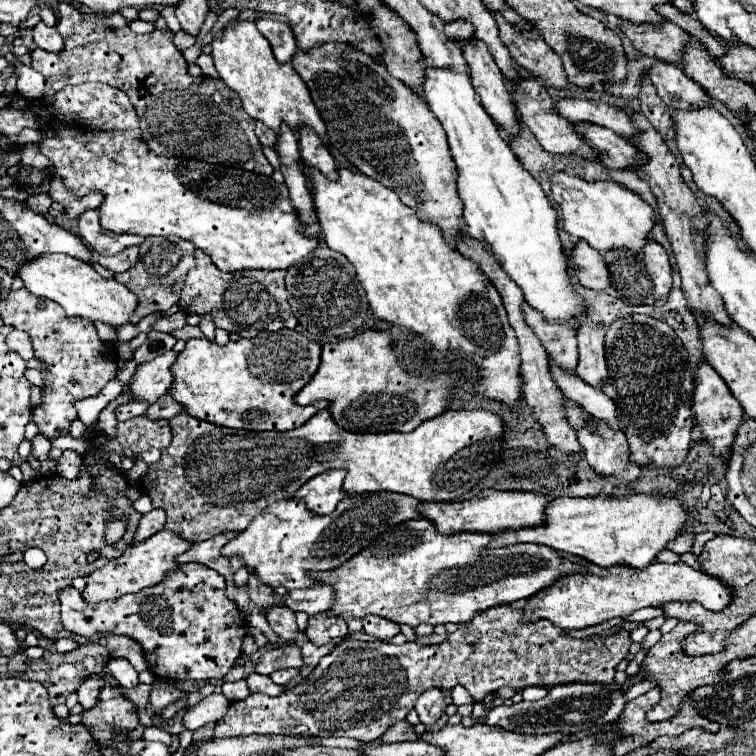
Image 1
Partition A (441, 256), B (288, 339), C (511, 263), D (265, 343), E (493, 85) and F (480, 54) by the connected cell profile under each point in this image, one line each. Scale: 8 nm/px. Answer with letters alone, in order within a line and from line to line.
A
B D
C
E F

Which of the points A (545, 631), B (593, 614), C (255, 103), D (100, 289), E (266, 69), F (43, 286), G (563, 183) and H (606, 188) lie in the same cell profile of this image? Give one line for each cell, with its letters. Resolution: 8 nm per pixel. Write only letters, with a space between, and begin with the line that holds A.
A
B
C E
D F
G H

